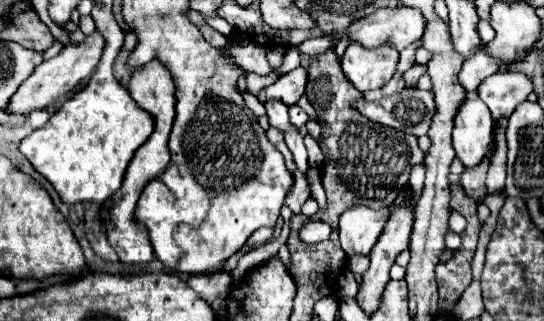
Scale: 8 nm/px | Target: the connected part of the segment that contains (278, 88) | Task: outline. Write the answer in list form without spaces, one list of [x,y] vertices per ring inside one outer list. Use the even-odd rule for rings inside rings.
[[[296,67],[278,77],[276,83],[266,87],[262,93],[264,99],[280,99],[286,105],[294,105],[304,95],[304,87],[306,87],[306,69]]]

